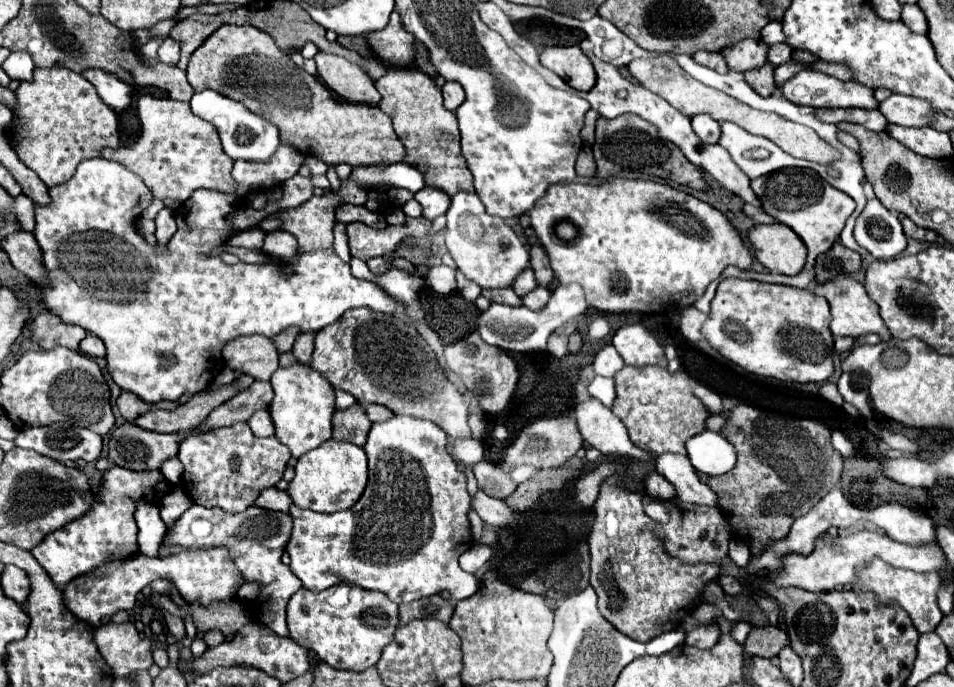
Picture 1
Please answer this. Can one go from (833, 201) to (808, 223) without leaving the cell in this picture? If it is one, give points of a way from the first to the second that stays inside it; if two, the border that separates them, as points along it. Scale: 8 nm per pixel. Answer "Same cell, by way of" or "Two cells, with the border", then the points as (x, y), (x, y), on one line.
Same cell, by way of (824, 210)

